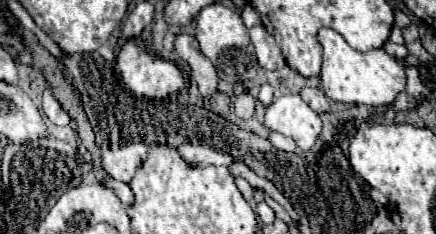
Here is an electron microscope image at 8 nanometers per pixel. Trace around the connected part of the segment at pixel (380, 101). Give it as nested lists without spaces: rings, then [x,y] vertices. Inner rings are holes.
[[[322,28],[318,32],[318,40],[324,48],[324,62],[320,72],[320,86],[324,94],[338,104],[366,104],[366,106],[390,106],[396,102],[398,94],[406,88],[406,68],[420,66],[416,56],[408,56],[404,60],[392,58],[384,48],[370,52],[352,50],[346,40],[332,28]]]

